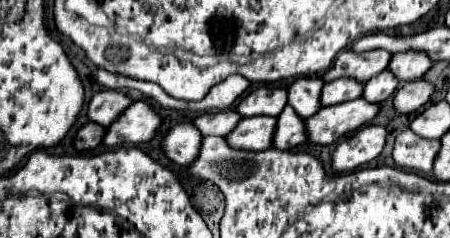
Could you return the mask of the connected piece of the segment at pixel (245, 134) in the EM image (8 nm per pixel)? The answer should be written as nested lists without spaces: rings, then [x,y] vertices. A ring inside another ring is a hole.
[[[251,116],[251,118],[243,118],[235,132],[231,132],[231,136],[225,136],[227,142],[239,150],[267,150],[273,146],[273,134],[275,134],[275,126],[277,126],[277,118],[273,116]]]

